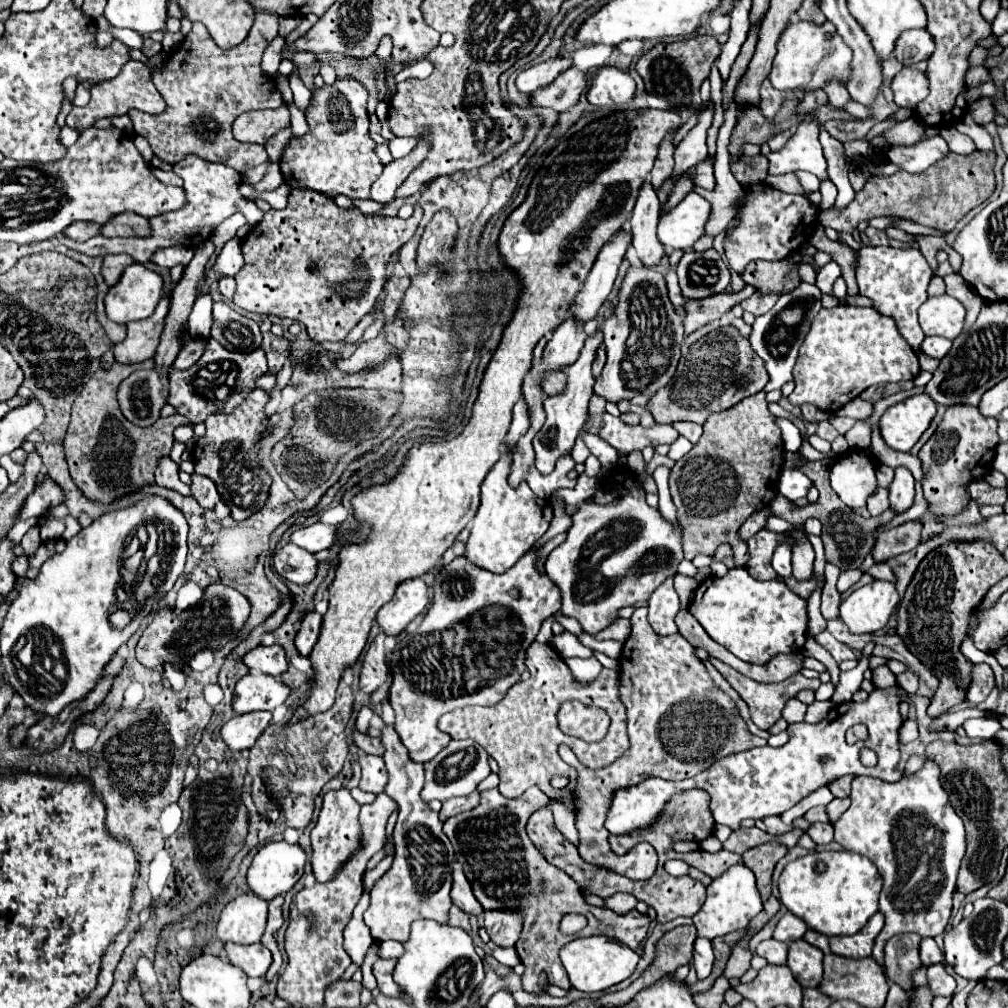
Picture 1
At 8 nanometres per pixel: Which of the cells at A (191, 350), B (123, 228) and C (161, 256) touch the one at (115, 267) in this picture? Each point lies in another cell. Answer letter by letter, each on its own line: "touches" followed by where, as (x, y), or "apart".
A: apart
B: apart
C: apart

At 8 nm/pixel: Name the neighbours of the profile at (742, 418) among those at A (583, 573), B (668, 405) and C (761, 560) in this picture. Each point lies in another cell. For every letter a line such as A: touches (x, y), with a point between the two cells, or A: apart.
A: touches (681, 538)
B: touches (732, 407)
C: touches (748, 553)

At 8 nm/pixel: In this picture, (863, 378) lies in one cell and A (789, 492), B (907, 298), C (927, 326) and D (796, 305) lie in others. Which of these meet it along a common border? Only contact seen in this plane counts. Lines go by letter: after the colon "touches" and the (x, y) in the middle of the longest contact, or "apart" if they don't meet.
A: apart
B: touches (896, 327)
C: apart
D: touches (802, 343)

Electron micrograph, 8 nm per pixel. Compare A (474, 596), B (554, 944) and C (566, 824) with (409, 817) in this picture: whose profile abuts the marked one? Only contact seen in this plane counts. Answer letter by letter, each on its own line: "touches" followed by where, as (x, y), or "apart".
A: touches (404, 745)
B: touches (449, 840)
C: apart

